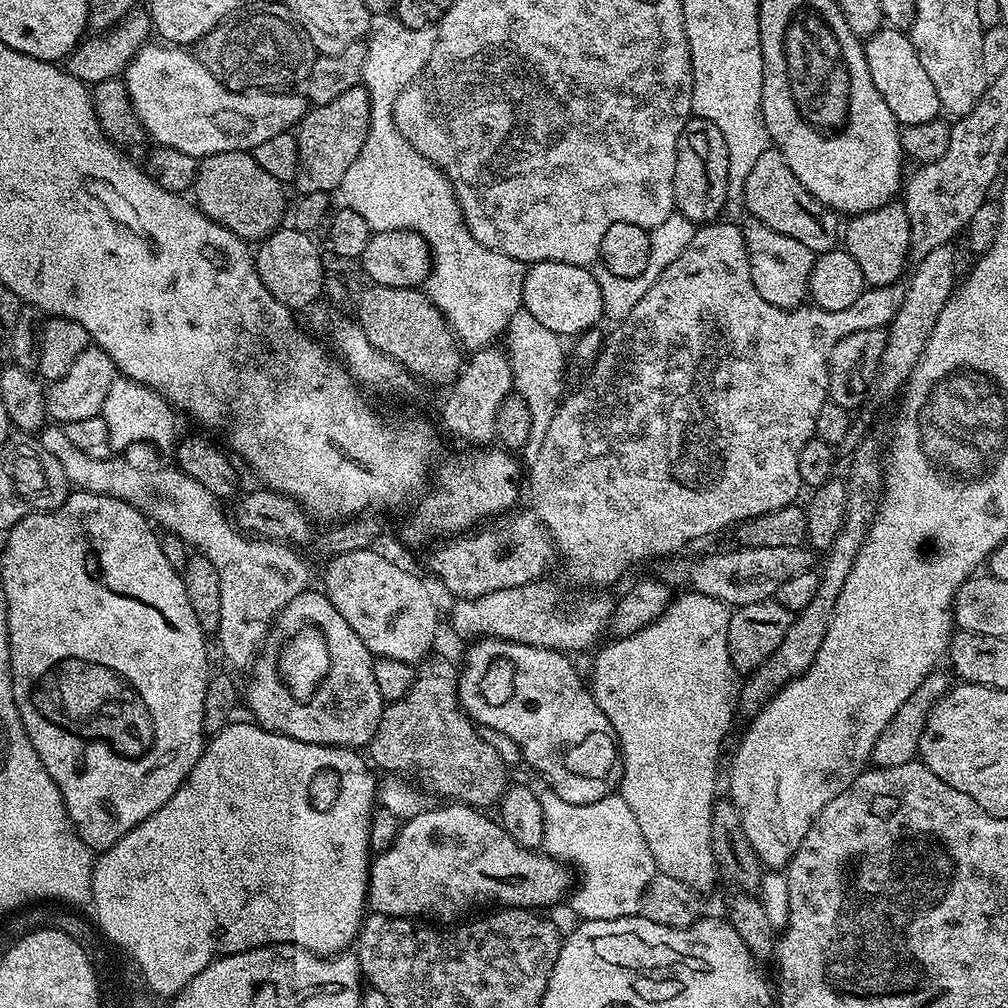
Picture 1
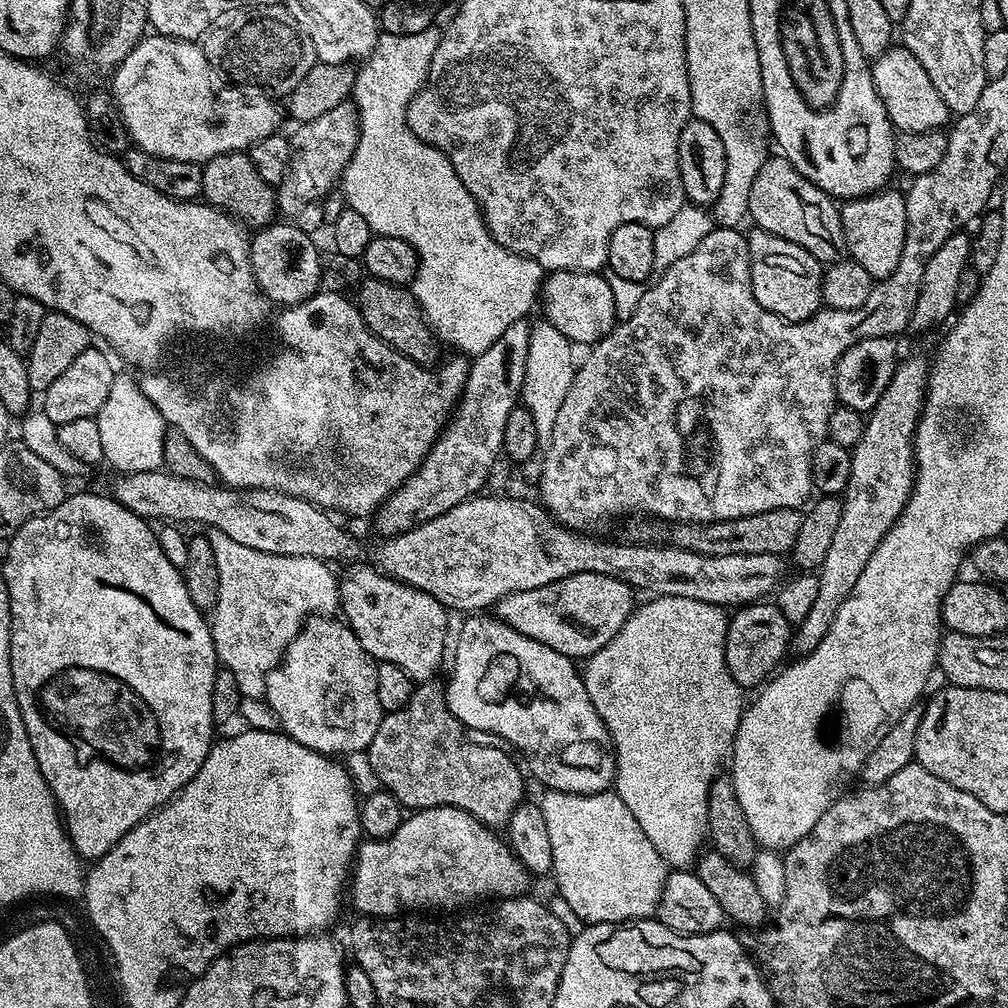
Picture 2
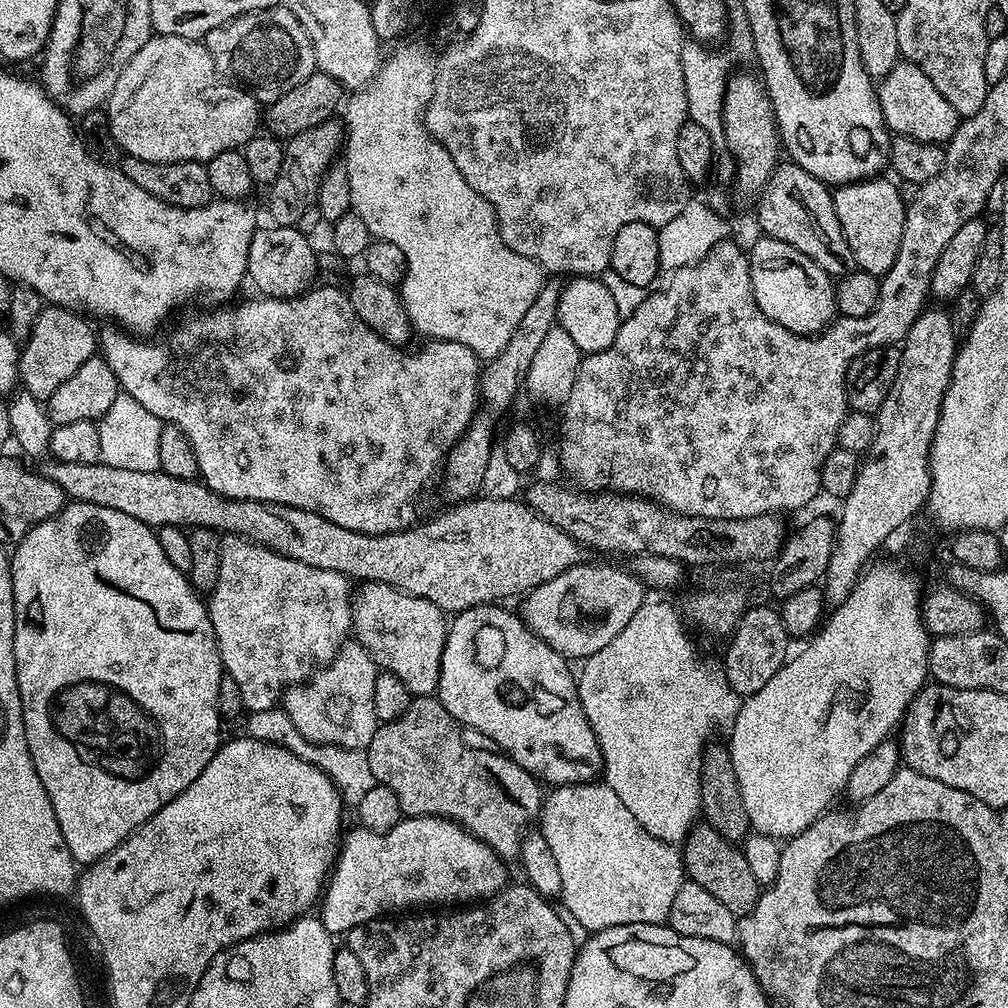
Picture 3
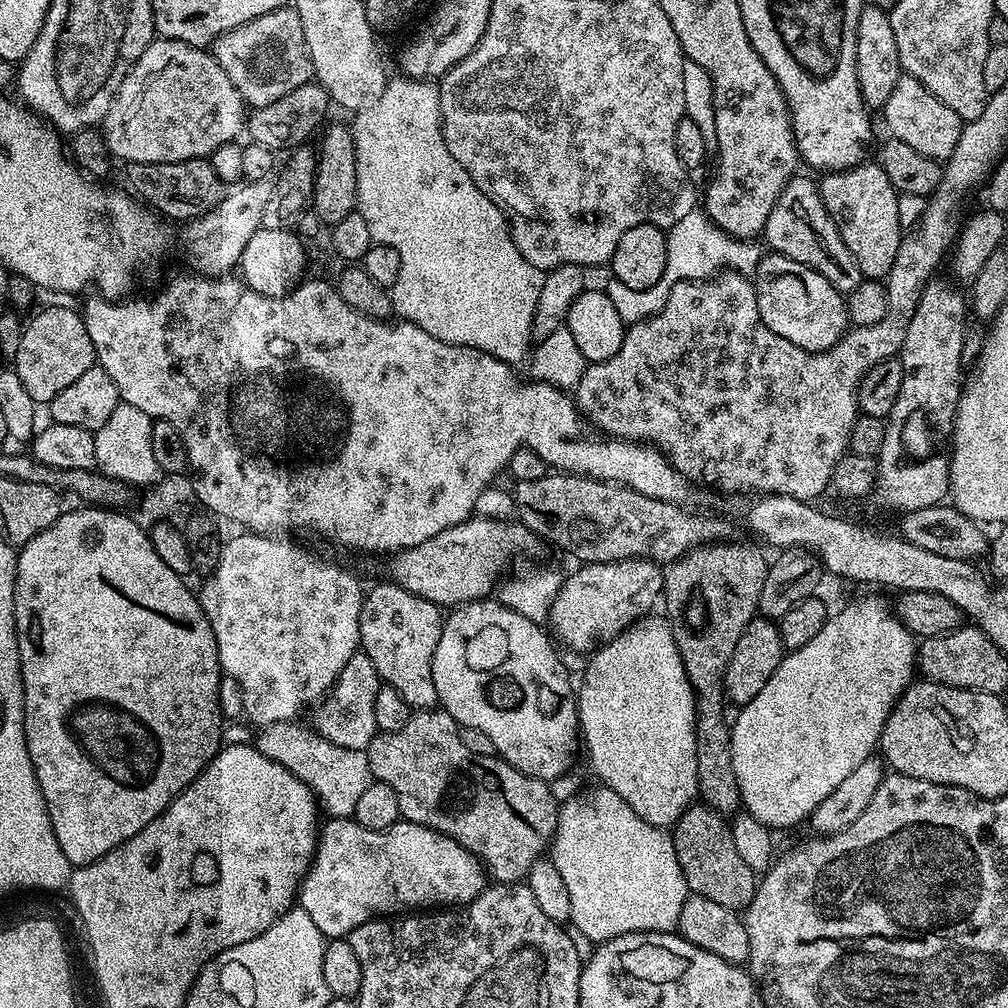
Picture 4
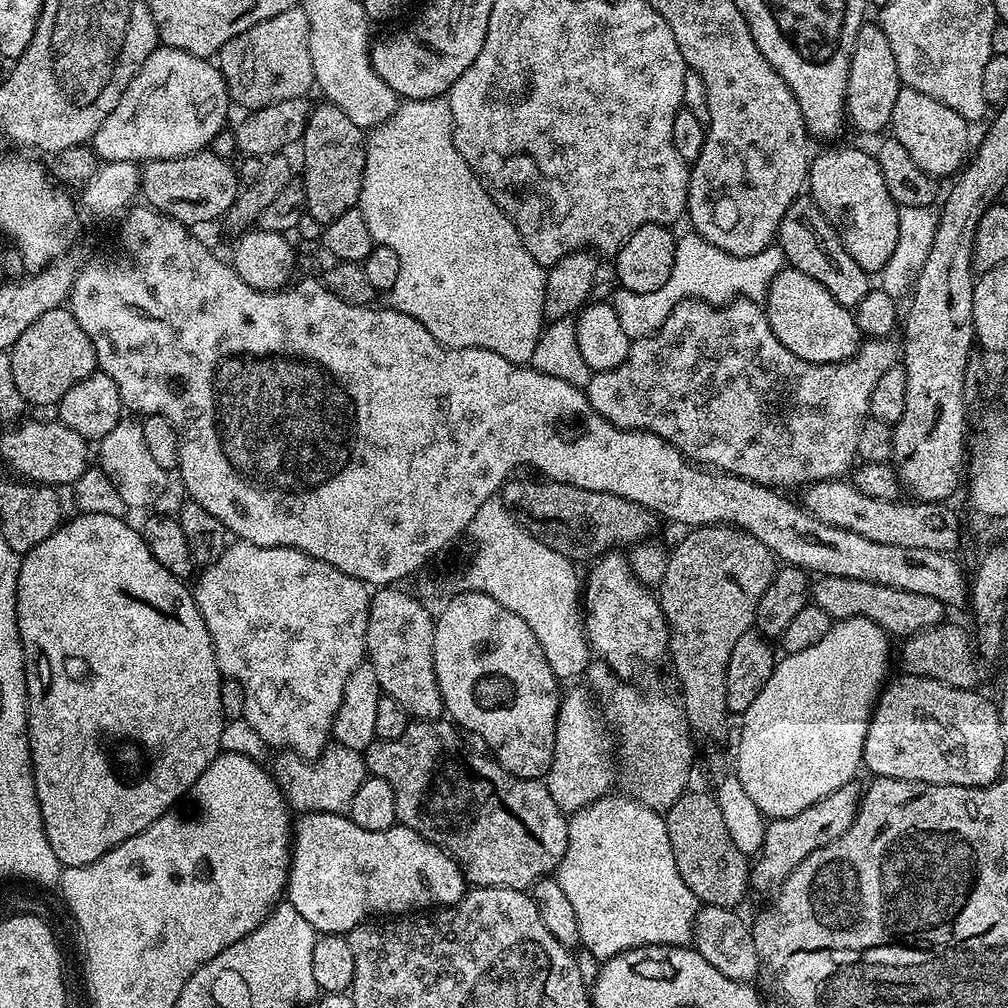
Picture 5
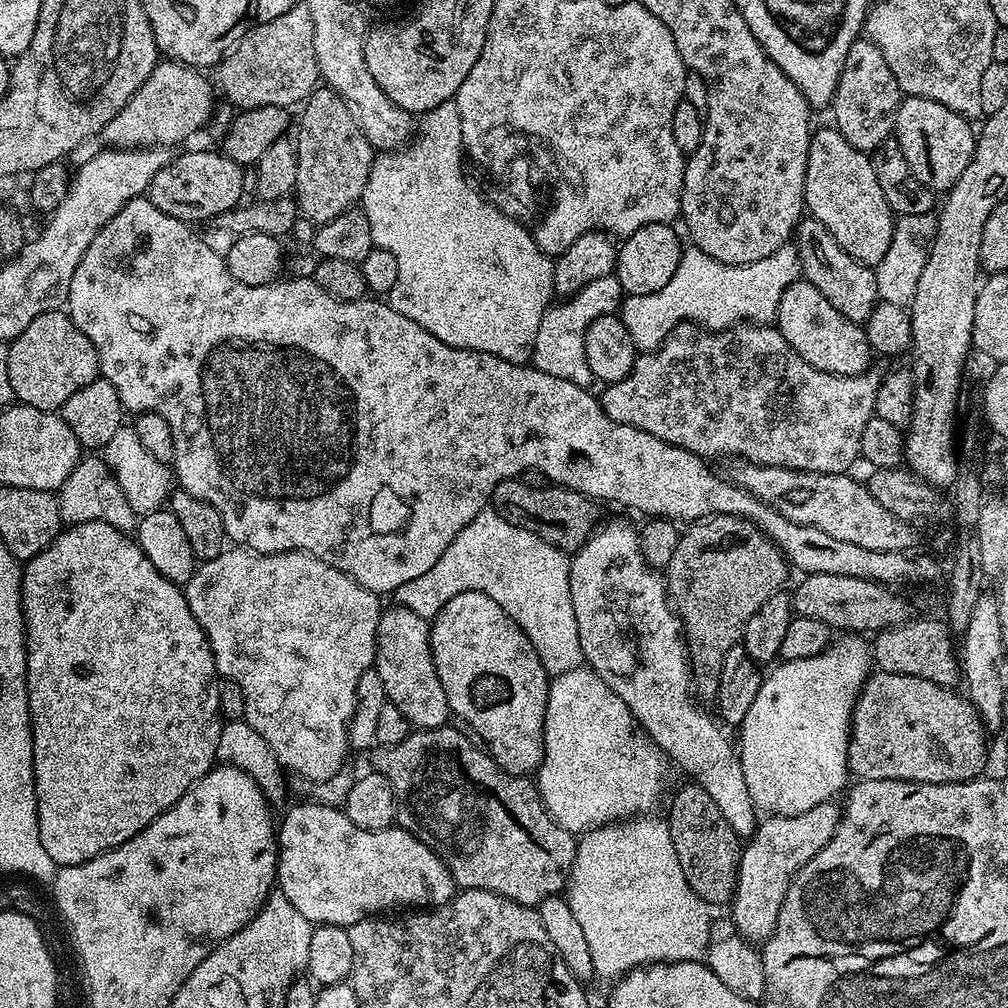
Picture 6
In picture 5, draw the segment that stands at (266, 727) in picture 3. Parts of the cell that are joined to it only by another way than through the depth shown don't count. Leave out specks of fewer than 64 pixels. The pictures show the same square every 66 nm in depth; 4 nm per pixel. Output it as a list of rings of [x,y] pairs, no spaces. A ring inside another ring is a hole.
[[[337,744],[324,749],[320,757],[312,763],[303,756],[287,750],[279,751],[275,756],[277,757],[272,766],[270,765],[270,774],[289,807],[293,811],[298,810],[297,813],[300,814],[345,813],[350,802],[353,801],[355,791],[368,777],[363,753]]]

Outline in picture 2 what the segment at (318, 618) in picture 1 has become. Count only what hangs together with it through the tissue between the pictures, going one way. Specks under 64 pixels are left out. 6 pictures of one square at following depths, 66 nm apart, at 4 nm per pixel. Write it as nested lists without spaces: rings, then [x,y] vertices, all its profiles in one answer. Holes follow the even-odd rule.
[[[317,614],[304,621],[304,627],[284,652],[283,660],[266,678],[263,699],[277,716],[284,735],[329,758],[340,758],[368,749],[385,712],[378,706],[377,661],[369,656],[347,623],[332,619],[336,618]]]

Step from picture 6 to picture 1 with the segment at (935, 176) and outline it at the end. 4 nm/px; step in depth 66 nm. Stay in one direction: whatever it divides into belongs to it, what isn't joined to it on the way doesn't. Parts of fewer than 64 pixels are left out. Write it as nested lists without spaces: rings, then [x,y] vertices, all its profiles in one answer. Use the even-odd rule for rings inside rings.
[[[883,26],[867,37],[863,46],[870,78],[874,78],[874,86],[878,86],[878,94],[882,94],[886,106],[890,106],[890,114],[894,114],[897,124],[930,122],[941,115],[938,90],[934,90],[934,82],[930,82],[922,62],[918,62],[911,35],[899,28]]]

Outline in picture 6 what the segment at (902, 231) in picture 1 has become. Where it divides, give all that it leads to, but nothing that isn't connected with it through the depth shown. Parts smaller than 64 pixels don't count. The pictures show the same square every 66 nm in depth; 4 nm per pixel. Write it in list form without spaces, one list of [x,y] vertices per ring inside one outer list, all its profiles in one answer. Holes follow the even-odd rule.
[[[835,126],[817,127],[812,133],[806,162],[804,206],[807,215],[822,222],[822,226],[834,234],[834,242],[860,264],[875,266],[890,249],[896,221],[882,195],[882,186],[878,186],[872,156],[852,146]]]

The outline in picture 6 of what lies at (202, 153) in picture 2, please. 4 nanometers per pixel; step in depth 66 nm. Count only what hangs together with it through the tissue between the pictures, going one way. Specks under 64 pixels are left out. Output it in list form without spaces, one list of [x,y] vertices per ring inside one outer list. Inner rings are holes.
[[[161,59],[148,81],[132,95],[128,105],[117,116],[110,118],[110,122],[106,122],[99,135],[102,144],[109,148],[151,148],[155,144],[173,146],[172,144],[180,144],[183,140],[190,139],[199,128],[201,131],[207,125],[214,111],[214,84],[204,76],[207,75],[201,69],[191,68],[176,60]]]

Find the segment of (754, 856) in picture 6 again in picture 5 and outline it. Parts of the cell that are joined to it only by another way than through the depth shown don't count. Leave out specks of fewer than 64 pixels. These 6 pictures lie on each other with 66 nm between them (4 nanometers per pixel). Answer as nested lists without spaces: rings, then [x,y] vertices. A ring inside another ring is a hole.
[[[859,783],[843,784],[838,790],[826,794],[814,806],[806,806],[802,814],[794,814],[790,818],[772,820],[766,830],[766,838],[762,838],[762,850],[751,861],[750,884],[760,892],[771,893],[784,879],[793,872],[806,857],[814,854],[814,850],[822,850],[830,842],[834,842],[854,822],[860,809],[862,788]],[[773,887],[773,888],[772,888]],[[772,888],[772,889],[771,889]]]

